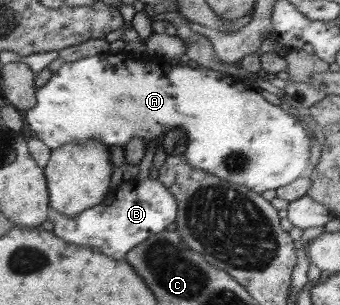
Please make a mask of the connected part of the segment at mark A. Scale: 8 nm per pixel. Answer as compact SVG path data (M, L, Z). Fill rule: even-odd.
M109 51L103 54L96 54L94 56L82 58L73 62L65 62L58 67L58 70L52 73L49 81L40 88L36 89L35 97L37 98L36 105L30 107L23 112L23 120L26 125L26 132L29 136L34 136L38 140L42 140L50 151L57 150L68 143L76 141L82 143L90 138L102 141L105 146L111 148L113 145L120 145L123 147L126 143L134 137L144 137L146 142L156 139L160 134L166 134L174 127L180 127L188 133L188 142L186 151L184 152L185 158L188 163L197 170L204 170L209 174L214 174L218 178L222 178L228 183L234 185L244 185L252 189L258 194L262 194L265 190L272 190L280 188L281 186L290 185L296 178L307 175L310 171L310 157L311 157L311 137L304 130L303 126L296 120L295 115L291 115L284 111L278 105L274 105L266 100L258 91L250 86L246 80L230 76L221 71L214 69L199 69L188 66L187 63L181 61L170 64L170 58L152 58L152 56L144 54L141 59L135 58L130 53L123 51L118 54L112 54Z

